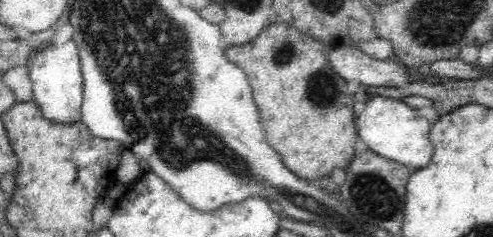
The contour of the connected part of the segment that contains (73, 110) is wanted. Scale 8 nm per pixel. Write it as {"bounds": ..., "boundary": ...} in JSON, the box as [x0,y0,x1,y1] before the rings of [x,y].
{"bounds":[29,39,83,125],"boundary":[[[73,39],[57,46],[37,47],[29,60],[34,101],[47,121],[59,125],[73,125],[81,121],[83,79],[80,56]]]}

